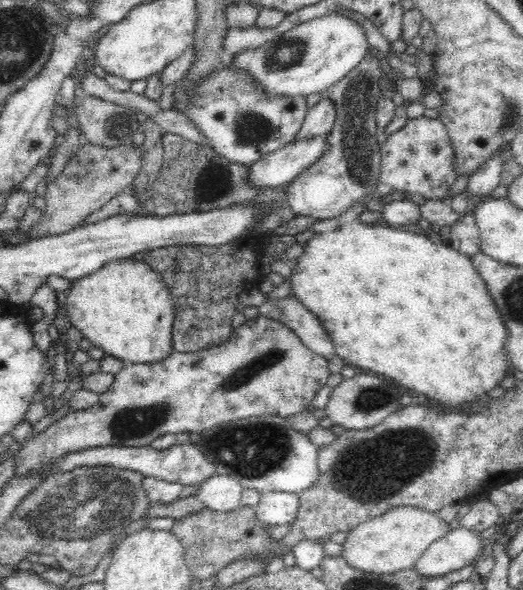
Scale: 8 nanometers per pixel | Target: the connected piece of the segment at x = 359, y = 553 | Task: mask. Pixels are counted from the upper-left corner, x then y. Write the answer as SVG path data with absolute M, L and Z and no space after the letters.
M410 506L395 507L380 517L364 522L350 530L346 542L343 544L342 557L347 560L348 565L357 570L370 574L393 574L400 570L413 568L418 559L422 558L422 554L450 530L450 524L441 519L439 514Z

